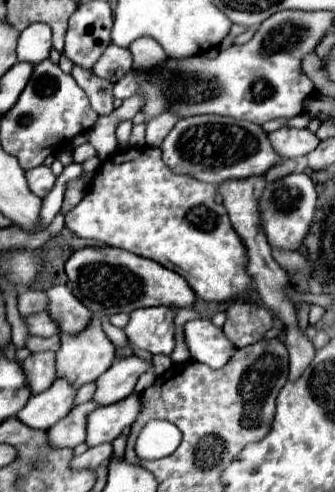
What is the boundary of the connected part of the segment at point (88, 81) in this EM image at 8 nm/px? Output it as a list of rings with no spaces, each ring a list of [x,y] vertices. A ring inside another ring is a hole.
[[[72,65],[72,77],[74,81],[84,89],[84,93],[88,95],[94,111],[98,115],[108,115],[112,111],[112,81],[100,79],[98,75],[94,75],[92,71],[80,67],[80,65]]]

